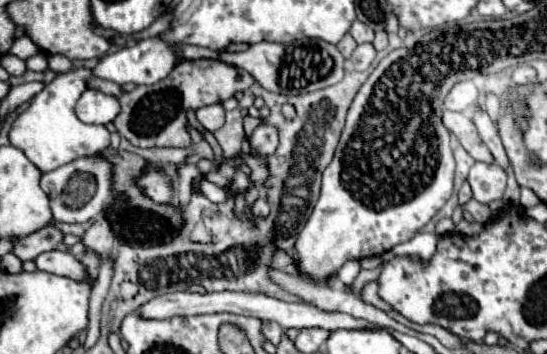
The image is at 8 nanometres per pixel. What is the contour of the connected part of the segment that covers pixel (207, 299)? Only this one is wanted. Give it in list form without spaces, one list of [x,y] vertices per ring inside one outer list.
[[[173,292],[173,294],[163,294],[139,308],[143,318],[171,318],[171,316],[193,316],[193,314],[215,314],[215,312],[231,312],[231,314],[241,314],[241,316],[255,316],[261,320],[273,320],[283,328],[325,328],[329,332],[333,330],[367,330],[375,328],[367,320],[355,320],[353,316],[347,316],[345,312],[327,312],[317,308],[315,304],[307,302],[283,302],[277,298],[269,298],[263,294],[253,294],[253,292],[207,292],[207,294],[191,294],[191,292]]]

